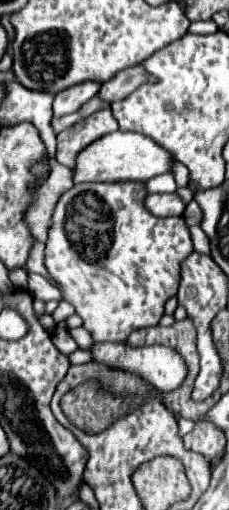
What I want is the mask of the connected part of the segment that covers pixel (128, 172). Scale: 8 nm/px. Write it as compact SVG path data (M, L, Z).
M110 132L88 144L72 168L72 180L78 182L114 182L114 180L150 180L158 174L170 172L172 156L138 132Z

